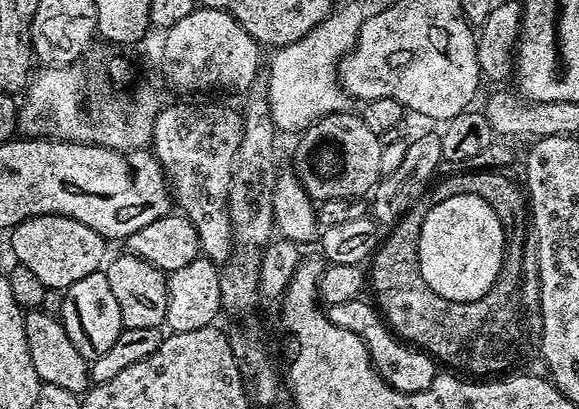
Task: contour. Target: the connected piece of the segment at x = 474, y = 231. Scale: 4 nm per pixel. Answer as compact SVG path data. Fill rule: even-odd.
M457 195L448 197L448 201L440 201L426 214L420 229L418 253L420 273L432 290L448 301L471 303L484 297L498 279L502 261L506 258L506 234L500 225L500 217L496 217L488 201L478 195Z

